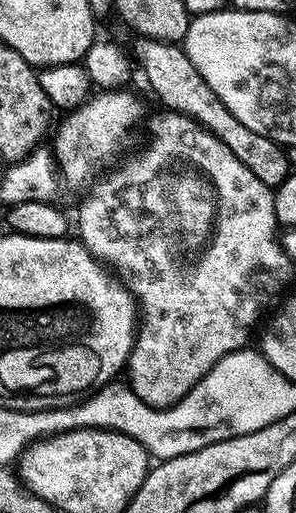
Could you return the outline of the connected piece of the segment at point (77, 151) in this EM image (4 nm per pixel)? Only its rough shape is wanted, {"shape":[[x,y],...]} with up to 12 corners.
{"shape":[[106,89],[52,135],[61,178],[85,184],[142,115],[130,89]]}

